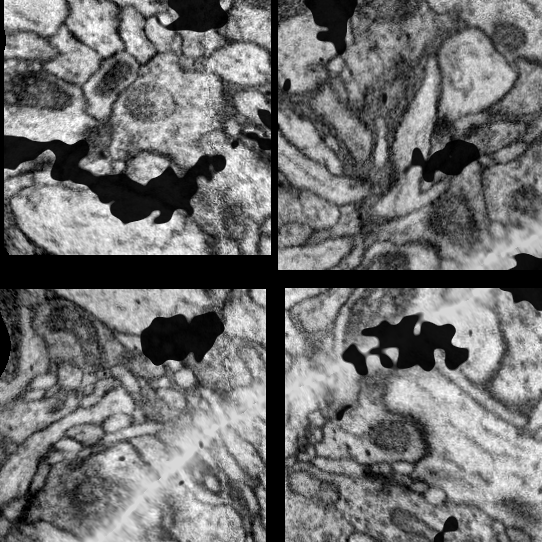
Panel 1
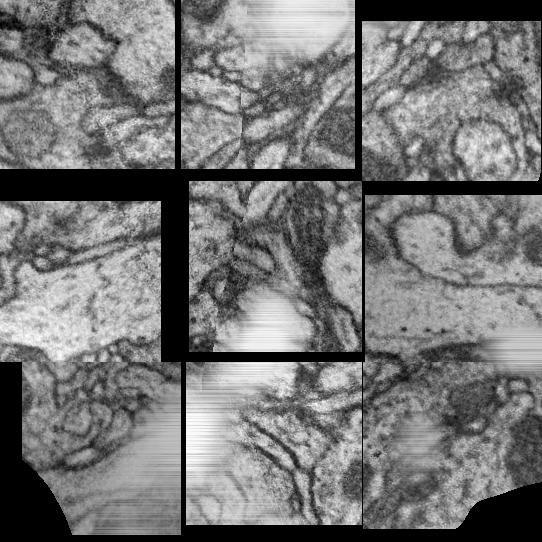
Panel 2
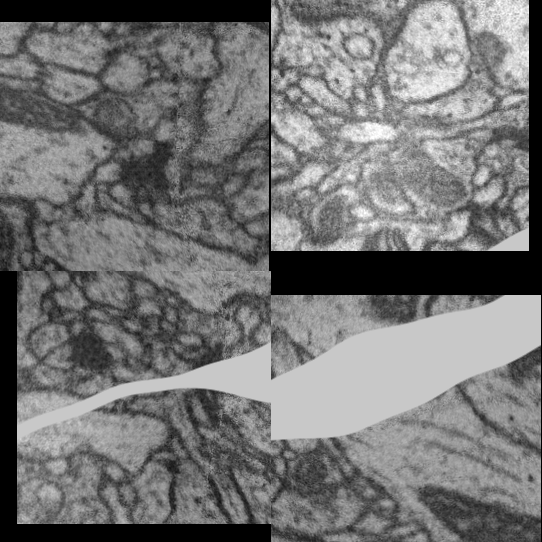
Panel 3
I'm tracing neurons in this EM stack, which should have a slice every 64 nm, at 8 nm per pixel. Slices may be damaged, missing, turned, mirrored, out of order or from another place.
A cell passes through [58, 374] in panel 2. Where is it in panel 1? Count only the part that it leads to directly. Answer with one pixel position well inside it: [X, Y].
[68, 379]

